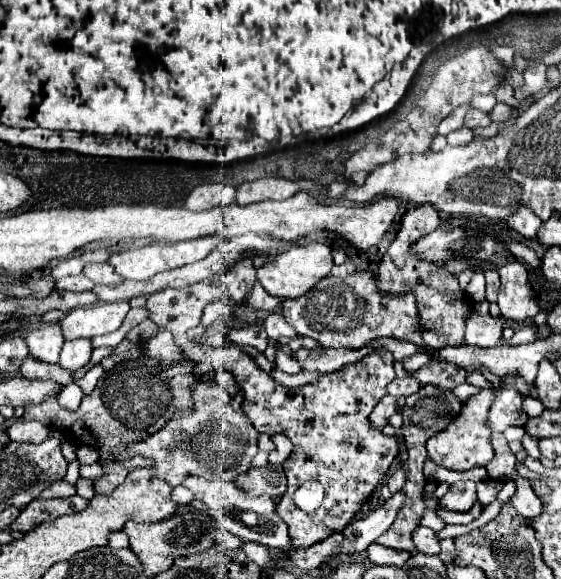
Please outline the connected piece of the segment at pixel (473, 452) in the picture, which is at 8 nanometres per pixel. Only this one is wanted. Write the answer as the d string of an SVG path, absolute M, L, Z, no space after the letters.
M481 390L477 396L473 396L471 400L465 402L463 412L439 434L435 434L433 438L427 440L427 454L429 458L449 470L469 470L473 466L487 466L493 458L493 446L489 444L489 428L487 428L487 414L489 414L489 406L495 400L495 390Z

